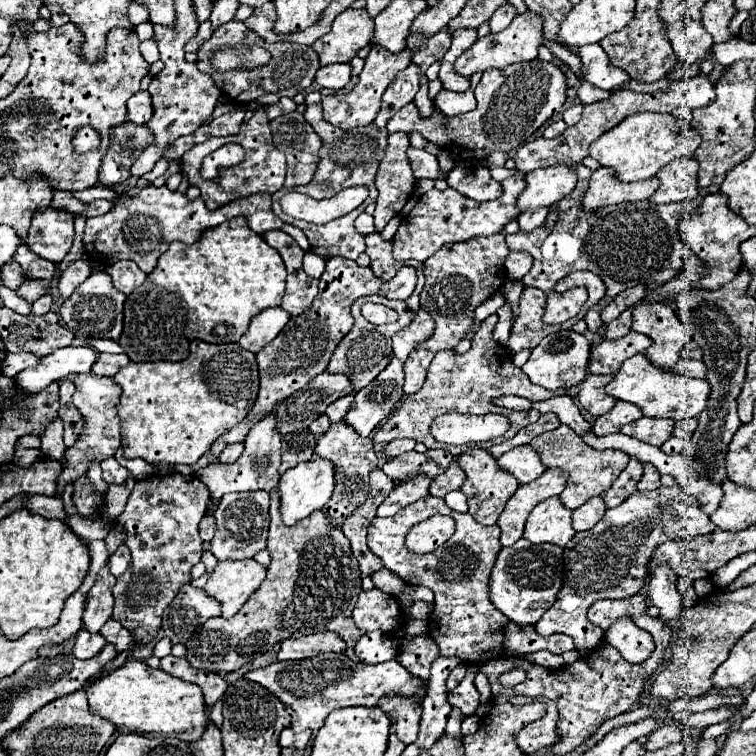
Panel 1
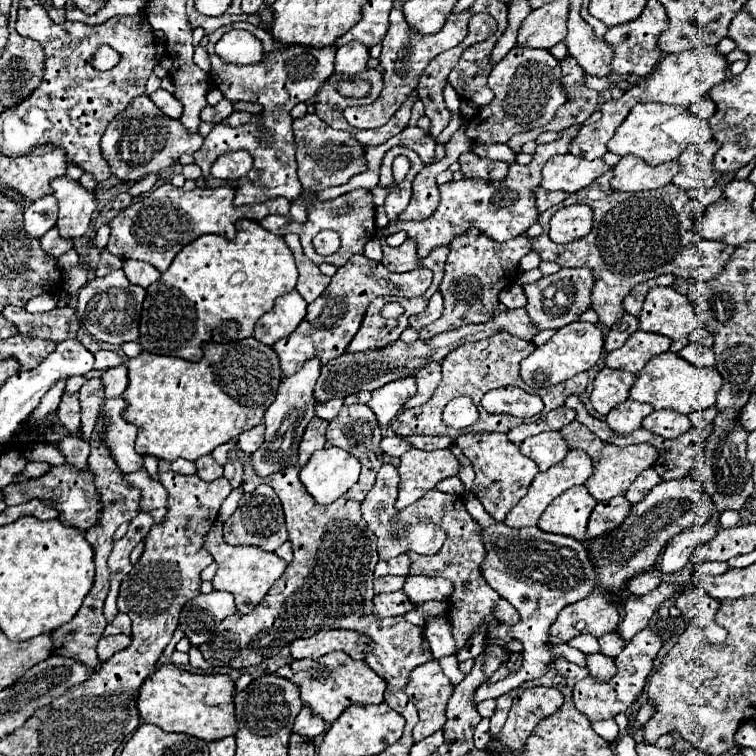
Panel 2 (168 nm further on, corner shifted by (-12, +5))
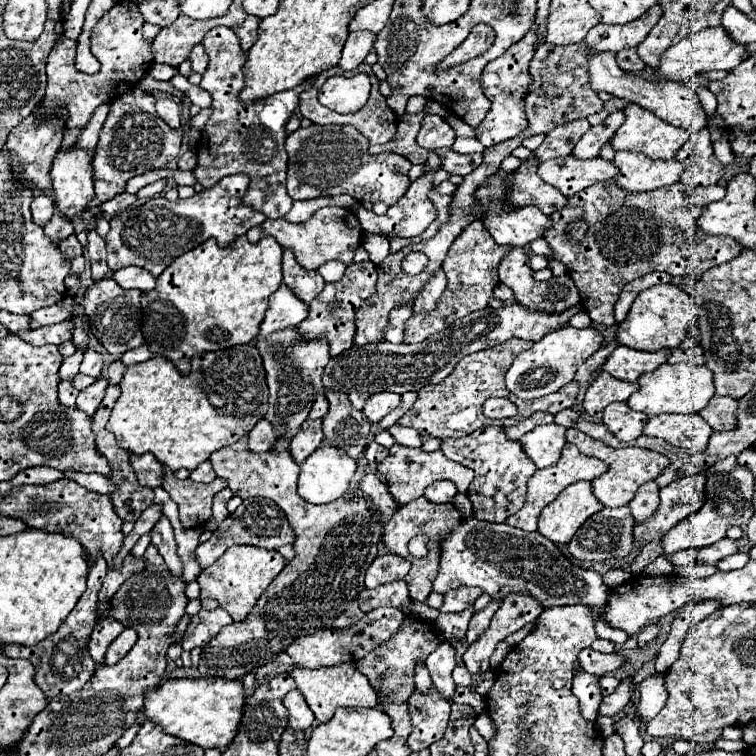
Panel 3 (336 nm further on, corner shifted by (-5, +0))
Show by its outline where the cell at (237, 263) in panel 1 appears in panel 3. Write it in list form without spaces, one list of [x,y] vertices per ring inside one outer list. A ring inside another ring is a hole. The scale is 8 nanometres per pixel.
[[[243,235],[237,237],[227,247],[217,247],[215,239],[207,239],[199,247],[179,255],[157,277],[157,287],[141,295],[141,309],[143,309],[141,331],[149,351],[153,355],[161,355],[173,361],[175,367],[181,371],[181,375],[185,375],[191,371],[191,357],[197,353],[227,349],[253,341],[259,333],[259,325],[267,311],[269,295],[275,293],[283,283],[281,253],[283,247],[279,247],[277,239],[273,237],[263,237],[257,243],[249,243],[247,237]]]

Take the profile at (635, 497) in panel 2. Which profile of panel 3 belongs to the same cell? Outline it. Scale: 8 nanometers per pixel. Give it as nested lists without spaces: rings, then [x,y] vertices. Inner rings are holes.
[[[647,481],[637,489],[635,497],[629,503],[629,509],[635,521],[641,521],[647,519],[647,515],[651,515],[657,509],[657,503],[659,503],[659,485],[655,481]]]

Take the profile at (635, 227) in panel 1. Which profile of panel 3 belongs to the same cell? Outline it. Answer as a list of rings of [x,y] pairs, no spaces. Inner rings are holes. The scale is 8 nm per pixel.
[[[601,181],[595,183],[591,187],[587,187],[585,191],[573,195],[567,199],[567,205],[561,211],[555,211],[551,215],[553,225],[545,231],[545,239],[551,247],[551,259],[557,259],[561,263],[565,263],[567,273],[571,275],[571,279],[575,281],[579,295],[581,295],[581,309],[585,309],[593,323],[599,325],[615,325],[615,315],[613,315],[613,305],[619,299],[621,289],[625,287],[625,283],[643,277],[647,273],[653,271],[665,271],[669,275],[701,275],[707,269],[711,269],[713,265],[721,265],[727,259],[733,259],[735,255],[739,255],[739,251],[743,249],[740,243],[733,239],[717,239],[717,237],[707,237],[699,227],[697,227],[697,219],[701,213],[701,207],[705,203],[711,201],[719,201],[725,195],[725,187],[721,185],[711,185],[711,187],[701,187],[701,189],[693,189],[693,187],[685,187],[681,183],[669,185],[669,187],[661,187],[655,189],[651,193],[631,193],[625,197],[621,207],[613,207],[611,205],[611,187],[613,181]],[[573,219],[585,219],[589,223],[585,241],[581,245],[573,245],[565,239],[565,223],[573,221]]]

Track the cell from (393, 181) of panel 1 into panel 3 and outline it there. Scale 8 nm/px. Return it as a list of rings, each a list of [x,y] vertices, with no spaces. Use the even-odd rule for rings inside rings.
[[[309,125],[309,127],[299,127],[295,133],[287,137],[285,149],[289,153],[289,171],[287,171],[287,191],[293,199],[315,199],[323,195],[353,195],[357,201],[371,201],[371,203],[385,203],[387,207],[395,205],[405,191],[409,189],[409,169],[411,163],[407,159],[401,159],[401,155],[389,155],[381,153],[371,157],[367,153],[369,141],[355,131],[351,125]]]

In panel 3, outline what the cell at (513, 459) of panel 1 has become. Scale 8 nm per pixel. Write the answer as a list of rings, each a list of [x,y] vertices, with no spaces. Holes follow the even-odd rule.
[[[551,423],[551,425],[541,425],[533,431],[529,431],[525,437],[519,439],[523,445],[523,451],[527,457],[539,467],[549,467],[559,461],[561,451],[565,447],[565,427]]]

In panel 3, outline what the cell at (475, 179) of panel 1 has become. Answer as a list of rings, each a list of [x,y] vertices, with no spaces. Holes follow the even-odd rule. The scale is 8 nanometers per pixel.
[[[437,149],[439,157],[443,159],[443,169],[447,169],[451,175],[469,175],[471,171],[475,171],[481,163],[481,155],[461,155],[461,153],[455,153],[453,149]]]

